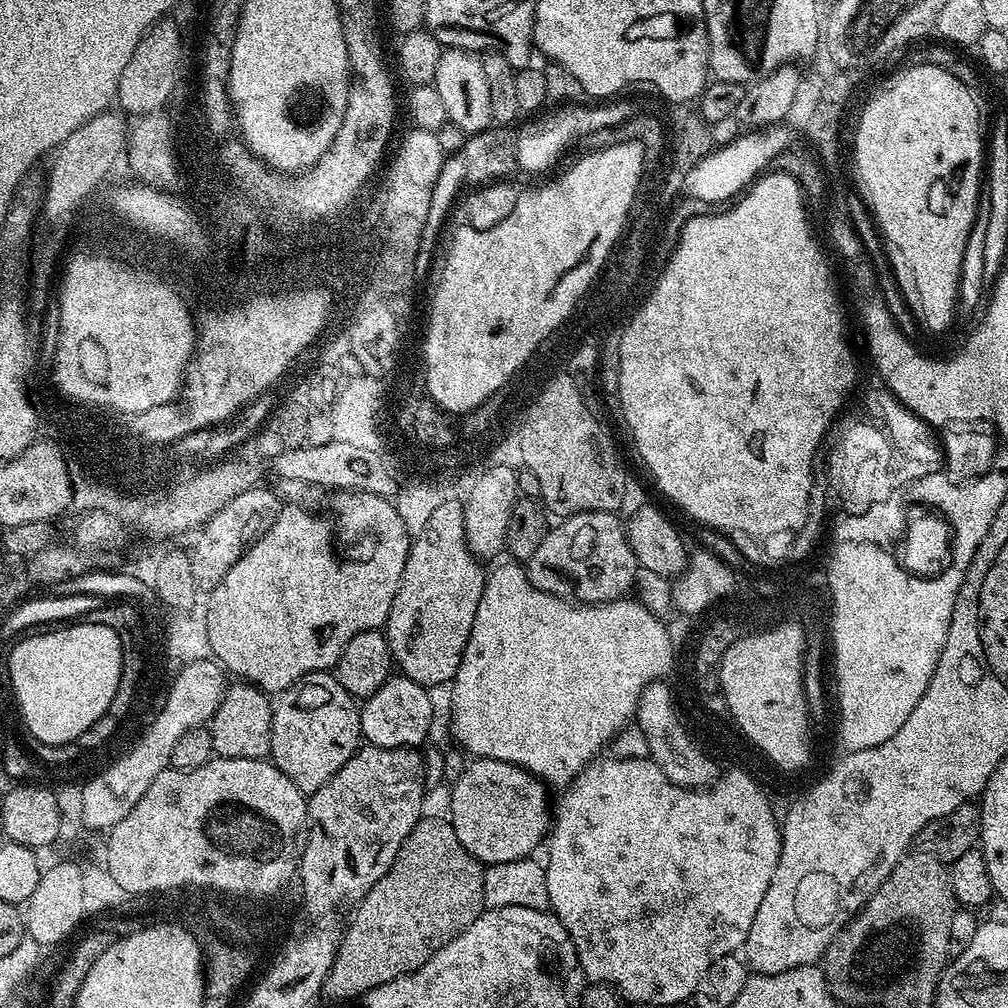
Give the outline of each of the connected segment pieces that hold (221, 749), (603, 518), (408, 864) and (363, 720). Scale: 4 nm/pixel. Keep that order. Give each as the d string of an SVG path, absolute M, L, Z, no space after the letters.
M232 682L225 687L224 697L210 721L216 756L226 758L265 759L271 753L273 701L269 693L247 682Z
M579 512L573 516L563 517L557 523L560 524L557 528L552 526L547 529L541 546L526 561L530 582L543 592L575 598L586 604L605 604L611 600L627 597L636 583L638 565L634 558L634 550L630 550L625 521L619 520L620 518L615 512Z
M420 819L414 826L414 830L410 830L406 842L402 842L402 846L398 850L398 854L394 858L390 870L386 870L386 874L382 874L382 878L378 878L378 882L374 882L374 886L371 890L355 905L354 911L356 911L356 913L353 914L352 921L348 924L348 929L345 930L344 936L342 932L342 939L336 945L336 957L332 963L332 973L326 978L323 995L325 997L337 996L340 1000L346 999L347 996L359 998L363 996L364 993L374 990L386 982L394 982L394 978L410 974L414 970L418 970L418 966L430 962L430 958L434 958L434 954L438 954L438 950L442 950L442 946L454 942L454 938L458 938L458 934L462 934L462 930L466 930L466 926L470 926L470 922L474 922L474 918L478 918L486 911L483 900L483 878L485 869L485 865L474 859L466 850L466 846L462 846L462 842L458 842L458 834L454 834L452 825L447 819Z
M393 674L372 696L359 705L360 735L373 748L416 748L432 728L429 689L406 675Z

